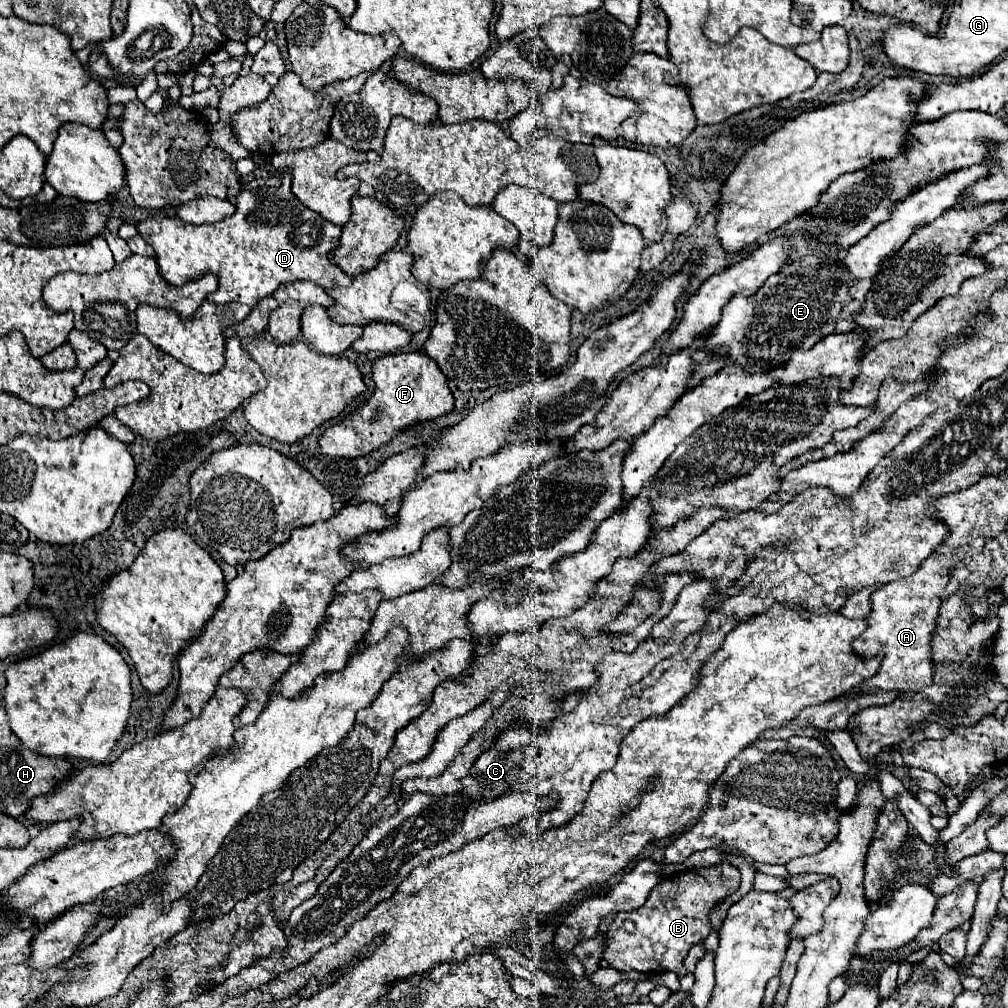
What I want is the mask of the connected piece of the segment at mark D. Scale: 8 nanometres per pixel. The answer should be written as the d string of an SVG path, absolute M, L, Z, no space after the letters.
M282 173L280 183L274 185L262 185L260 191L246 189L238 195L238 207L236 213L224 221L218 221L214 225L192 225L182 221L180 217L154 217L138 223L138 233L142 239L152 245L156 253L156 263L160 277L168 281L170 285L182 287L190 281L196 281L202 275L214 273L218 277L218 289L212 295L214 303L244 303L248 307L254 307L262 297L272 295L282 283L292 281L312 281L324 289L332 289L336 285L350 285L352 279L332 265L328 261L328 251L332 247L338 247L340 241L340 227L332 225L324 217L318 217L314 211L306 209L290 191L290 173Z

